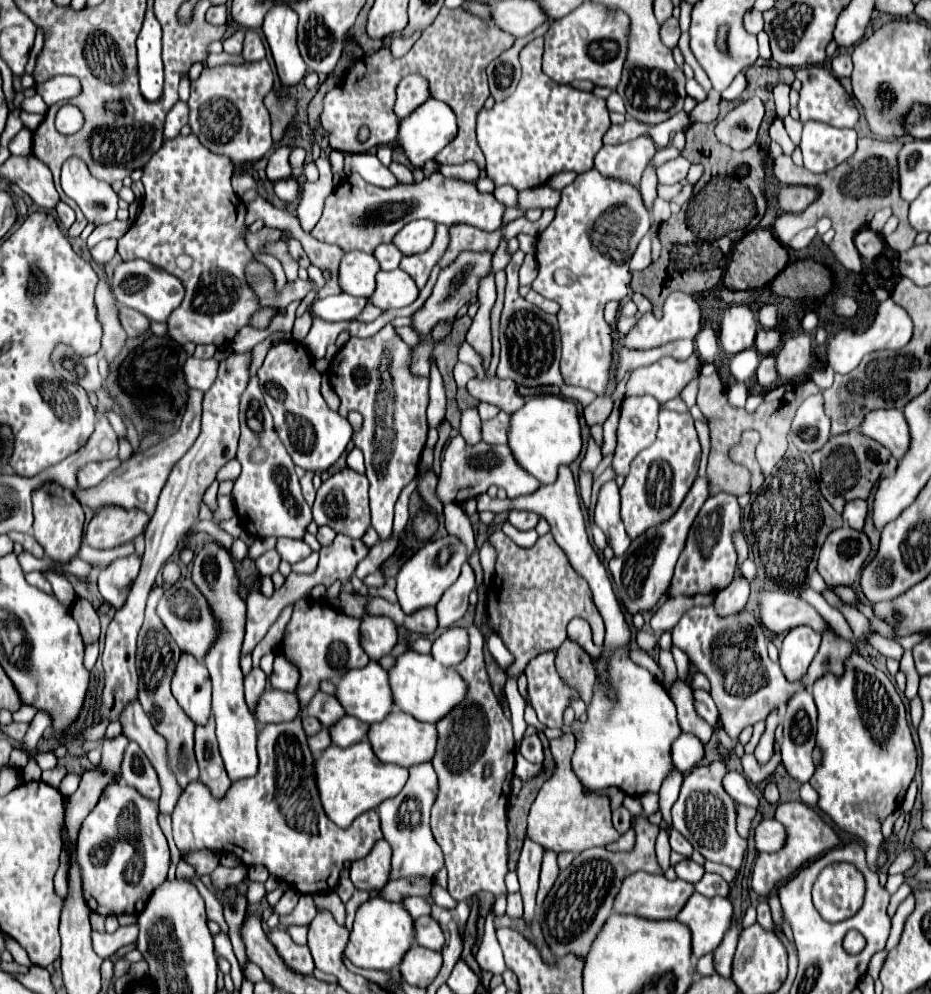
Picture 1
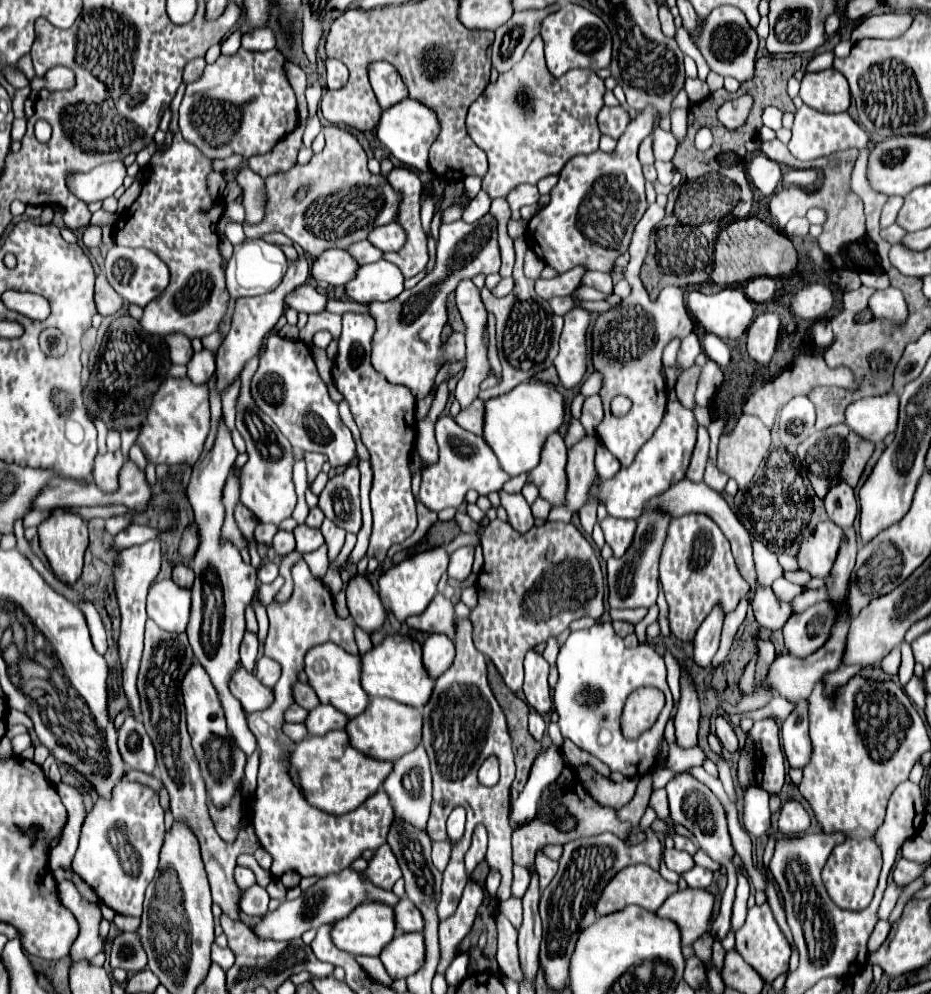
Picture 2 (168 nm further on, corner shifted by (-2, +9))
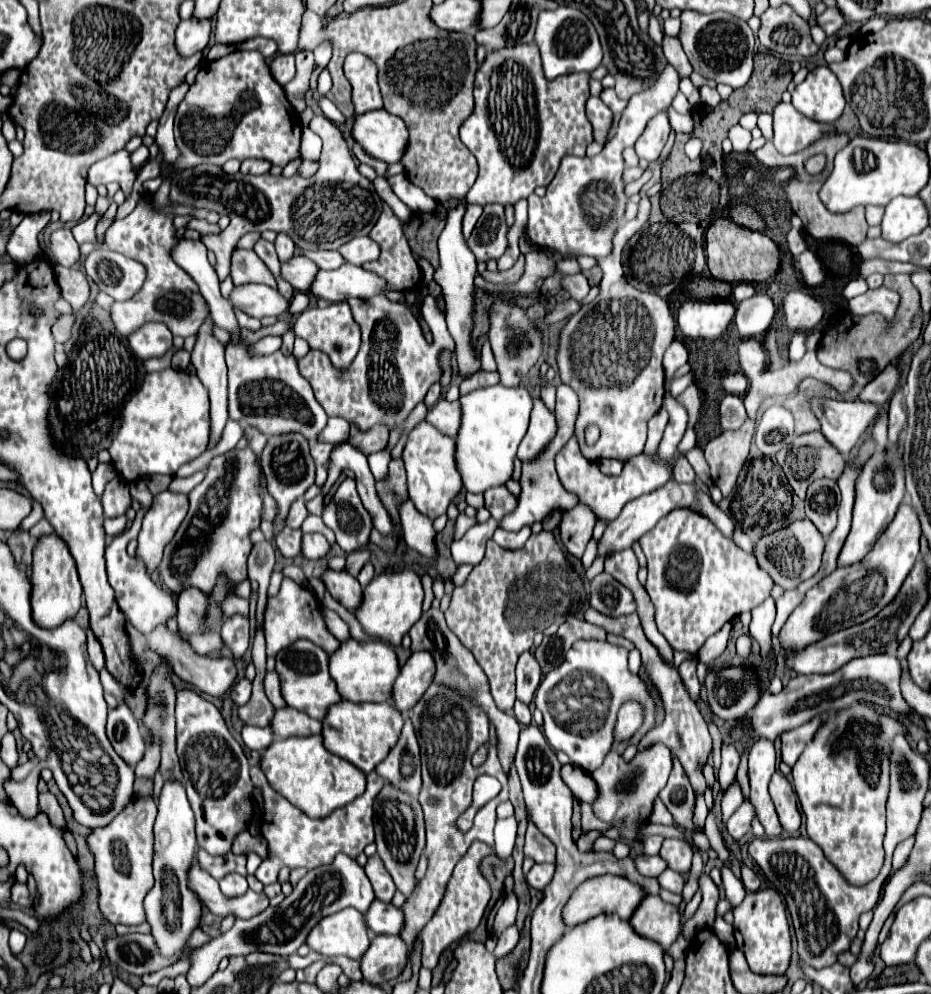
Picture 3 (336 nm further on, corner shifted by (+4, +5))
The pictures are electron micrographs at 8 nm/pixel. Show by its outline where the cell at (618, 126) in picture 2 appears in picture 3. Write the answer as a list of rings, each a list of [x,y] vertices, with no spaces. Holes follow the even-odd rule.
[[[590,96],[586,102],[586,116],[594,126],[594,140],[604,144],[608,130],[612,126],[612,112],[610,108],[596,96]]]

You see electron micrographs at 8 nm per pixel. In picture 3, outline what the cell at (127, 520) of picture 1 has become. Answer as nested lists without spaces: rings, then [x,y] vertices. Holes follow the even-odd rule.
[[[120,516],[120,518],[106,518],[104,528],[106,528],[106,534],[118,536],[118,534],[126,528],[126,516]]]

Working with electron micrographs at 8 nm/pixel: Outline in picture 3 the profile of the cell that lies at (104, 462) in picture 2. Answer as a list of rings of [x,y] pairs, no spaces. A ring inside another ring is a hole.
[[[122,478],[110,480],[110,482],[106,484],[104,496],[102,496],[104,514],[106,514],[108,518],[124,516],[126,510],[130,508],[130,504],[132,504],[132,496],[130,496],[130,490],[128,490],[126,480],[122,480]]]

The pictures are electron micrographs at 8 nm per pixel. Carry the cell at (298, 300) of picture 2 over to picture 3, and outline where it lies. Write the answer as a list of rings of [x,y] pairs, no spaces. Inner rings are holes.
[[[248,284],[248,286],[234,286],[230,298],[234,308],[246,312],[252,318],[264,316],[280,316],[288,312],[290,302],[274,288],[264,284]]]

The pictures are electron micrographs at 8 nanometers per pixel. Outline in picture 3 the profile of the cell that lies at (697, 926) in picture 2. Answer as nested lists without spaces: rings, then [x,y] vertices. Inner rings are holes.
[[[644,896],[628,922],[636,934],[668,950],[680,934],[680,920],[676,906],[664,902],[660,896]]]

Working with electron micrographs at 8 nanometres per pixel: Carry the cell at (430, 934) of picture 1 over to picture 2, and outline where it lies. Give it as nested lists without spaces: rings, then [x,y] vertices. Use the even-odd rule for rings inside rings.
[[[402,898],[394,906],[394,912],[396,912],[396,926],[400,928],[400,932],[422,932],[424,930],[424,918],[420,910],[408,898]]]

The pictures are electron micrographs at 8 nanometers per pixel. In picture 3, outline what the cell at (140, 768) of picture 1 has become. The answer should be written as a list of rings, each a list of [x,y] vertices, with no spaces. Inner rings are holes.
[[[118,704],[116,708],[108,710],[106,734],[118,756],[128,762],[128,766],[136,766],[138,760],[144,756],[144,740],[140,734],[140,726],[126,704]]]

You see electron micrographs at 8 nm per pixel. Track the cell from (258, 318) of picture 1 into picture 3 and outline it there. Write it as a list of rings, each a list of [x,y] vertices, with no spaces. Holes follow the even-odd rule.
[[[280,232],[278,234],[278,238],[276,238],[276,252],[278,252],[278,258],[284,262],[284,260],[290,260],[292,256],[294,256],[294,252],[296,252],[296,244],[292,242],[292,238],[288,236],[288,234],[284,234],[284,232]]]

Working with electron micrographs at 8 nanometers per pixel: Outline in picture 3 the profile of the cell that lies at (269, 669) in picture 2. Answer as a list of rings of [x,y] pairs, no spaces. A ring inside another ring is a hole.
[[[240,680],[232,686],[230,690],[230,698],[234,700],[236,706],[244,706],[248,700],[250,700],[250,692],[252,692],[252,682],[250,680]]]

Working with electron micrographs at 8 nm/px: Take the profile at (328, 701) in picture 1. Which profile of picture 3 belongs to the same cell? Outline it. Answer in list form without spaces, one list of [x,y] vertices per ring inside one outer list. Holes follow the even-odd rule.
[[[266,672],[266,676],[264,676],[264,692],[266,692],[268,700],[272,702],[272,706],[284,708],[284,698],[280,696],[280,680],[278,680],[276,672]]]

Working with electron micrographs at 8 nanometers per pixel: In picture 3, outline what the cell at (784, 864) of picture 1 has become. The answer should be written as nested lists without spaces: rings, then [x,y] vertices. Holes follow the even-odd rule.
[[[778,770],[774,772],[772,780],[770,780],[770,796],[772,802],[776,806],[780,824],[784,826],[786,832],[796,832],[800,828],[800,812],[796,806],[796,792],[792,788],[792,784],[788,782],[786,776],[782,776]]]

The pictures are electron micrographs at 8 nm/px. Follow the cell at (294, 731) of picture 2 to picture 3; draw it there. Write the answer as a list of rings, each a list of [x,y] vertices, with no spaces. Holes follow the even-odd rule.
[[[244,726],[242,728],[242,742],[250,750],[266,750],[274,740],[274,734],[270,728],[256,728],[256,726]]]

